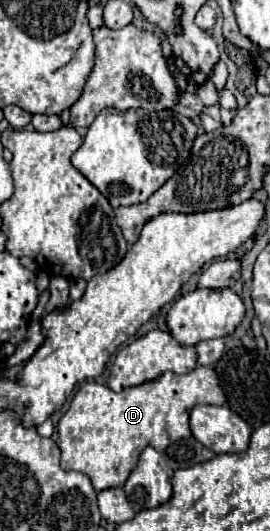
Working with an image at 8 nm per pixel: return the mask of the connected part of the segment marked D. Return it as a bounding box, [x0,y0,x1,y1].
[58,365,226,491]

